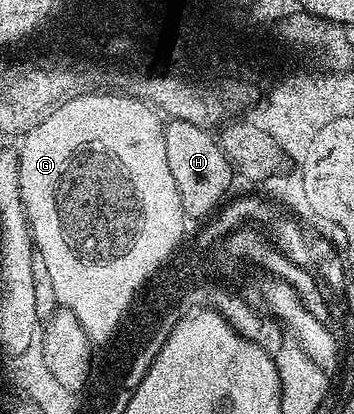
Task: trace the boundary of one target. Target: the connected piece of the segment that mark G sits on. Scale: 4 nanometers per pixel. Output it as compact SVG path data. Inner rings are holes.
M86 94L81 97L77 97L76 100L67 102L65 106L62 106L59 110L54 111L49 118L46 118L39 126L27 133L22 138L22 144L20 146L20 192L21 202L24 204L24 212L27 215L28 226L31 230L31 239L34 240L34 251L37 253L38 259L45 262L45 270L49 270L49 279L53 281L53 294L57 294L57 302L59 308L63 306L70 306L76 308L79 311L79 316L87 318L89 322L89 316L93 318L93 326L97 326L99 330L105 330L105 334L109 331L109 325L113 322L113 317L118 315L118 312L122 309L121 302L124 301L124 295L130 294L137 286L138 280L143 280L143 276L148 276L151 272L151 268L156 268L159 264L159 260L163 260L167 256L169 251L169 242L174 236L181 232L181 215L179 208L179 199L177 199L177 182L174 181L173 173L169 170L169 158L165 158L165 138L163 137L163 129L165 127L164 121L161 119L160 113L155 108L148 106L146 103L137 102L132 96L112 94L113 96L101 96L105 94Z

